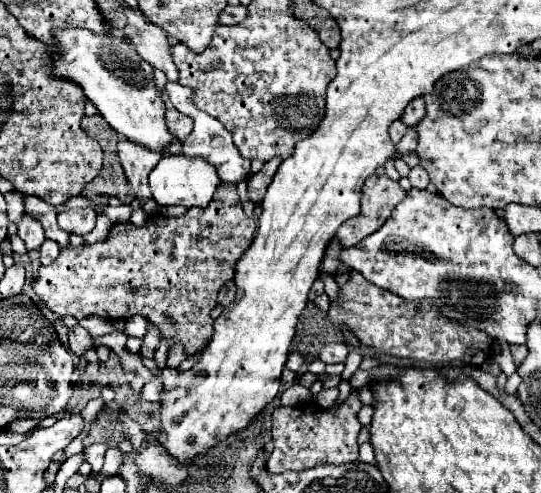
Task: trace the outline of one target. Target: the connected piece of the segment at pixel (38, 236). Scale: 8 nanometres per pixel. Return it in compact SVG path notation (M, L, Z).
M23 217L21 223L17 225L17 235L23 239L27 251L31 249L39 249L45 241L45 235L43 235L43 227L39 225L39 221L31 221L31 217Z

